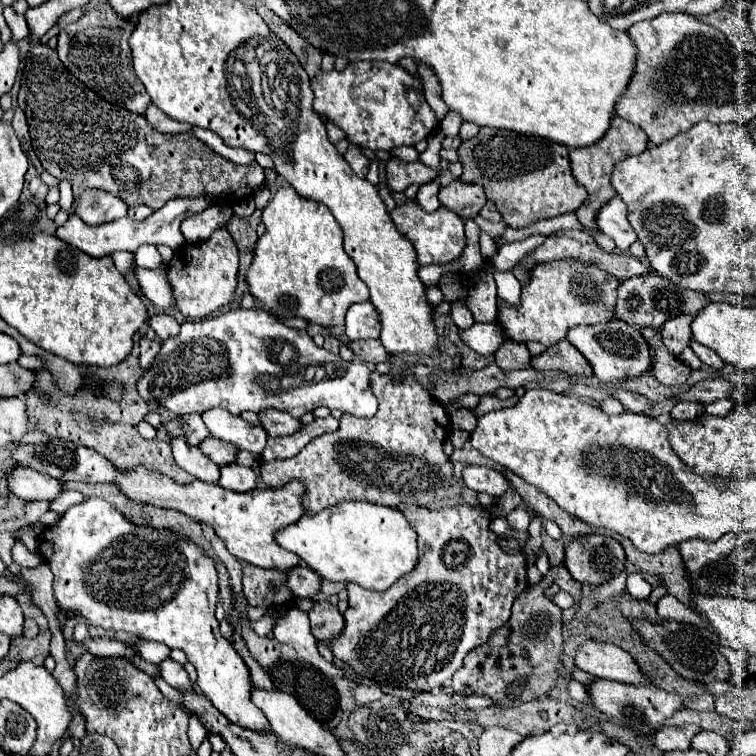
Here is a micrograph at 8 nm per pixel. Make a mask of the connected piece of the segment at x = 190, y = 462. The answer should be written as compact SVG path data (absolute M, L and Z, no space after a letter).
M184 436L174 438L170 444L172 444L174 460L182 470L186 470L188 474L192 474L194 478L206 484L218 484L220 468L212 460L208 460L196 446L190 446L184 440Z

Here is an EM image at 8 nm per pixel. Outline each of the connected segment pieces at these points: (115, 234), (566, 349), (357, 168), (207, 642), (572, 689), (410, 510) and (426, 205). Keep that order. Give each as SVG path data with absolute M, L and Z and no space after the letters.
M194 196L194 198L172 198L168 200L160 210L156 210L150 218L142 220L142 222L134 222L130 218L120 218L116 222L108 222L108 224L98 224L98 226L88 226L86 222L82 222L78 216L70 216L68 222L64 226L58 228L56 236L72 246L76 246L78 250L86 252L88 256L100 258L100 256L108 256L116 250L124 250L124 252L136 252L138 246L142 244L166 244L172 250L180 248L180 244L184 244L184 238L180 234L180 222L192 214L198 214L206 208L210 208L210 204L220 204L220 200L208 200L206 196Z
M562 340L558 344L550 346L540 356L534 356L532 368L536 368L536 370L560 370L560 372L568 372L570 376L586 376L586 378L590 378L594 374L588 360L568 340Z
M352 144L348 146L346 154L344 154L344 160L352 166L352 170L360 176L360 178L366 178L366 172L368 172L368 166L370 166L370 160L362 154L360 146L358 144Z
M86 498L68 508L56 526L46 526L42 536L38 534L38 552L54 574L52 590L60 608L80 612L90 624L104 630L124 630L142 640L164 642L168 648L184 650L188 662L192 662L198 672L200 690L230 722L260 734L272 732L266 716L250 700L252 682L246 662L234 646L222 638L220 624L214 618L218 602L218 576L214 562L200 552L192 540L166 530L158 532L154 528L136 526L102 498Z
M576 680L568 682L568 692L570 692L570 696L572 696L574 700L578 700L578 702L588 702L588 700L590 700L590 698L588 698L588 690L586 690L586 686L578 684Z
M398 504L408 524L418 534L420 560L408 576L396 580L386 592L364 590L358 584L346 584L350 608L344 612L346 626L342 634L330 642L332 654L346 662L356 674L372 678L384 686L436 690L462 666L464 656L486 644L492 632L508 622L514 600L528 588L526 558L522 550L506 550L500 546L502 536L490 530L494 518L484 506L450 506L430 510L416 504Z
M434 178L432 182L420 186L416 200L418 200L418 204L420 204L426 212L434 212L434 210L440 206L440 202L438 202L438 190L440 190L438 178Z

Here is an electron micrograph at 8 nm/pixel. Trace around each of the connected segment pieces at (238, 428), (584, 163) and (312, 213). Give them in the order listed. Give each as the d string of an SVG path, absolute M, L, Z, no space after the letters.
M212 408L202 414L202 420L212 436L238 446L240 450L250 450L252 454L262 454L266 446L266 432L262 426L254 426L240 416L232 416L222 408Z
M612 116L612 124L610 124L610 130L604 134L604 140L598 140L596 144L592 144L592 148L570 148L568 150L568 156L570 156L570 166L572 166L572 174L574 178L586 188L588 192L588 200L578 208L576 216L578 220L588 226L588 228L594 228L596 230L596 224L594 224L594 218L600 210L600 206L610 200L616 190L612 188L610 184L610 176L612 176L612 164L616 164L618 160L626 158L626 156L632 156L632 154L642 154L646 150L646 144L648 144L648 138L644 134L642 128L626 122L626 120L620 120L618 116Z
M280 188L268 206L264 208L262 220L266 224L264 236L256 240L254 246L254 260L246 272L246 284L248 292L260 302L260 306L276 314L280 318L304 318L308 322L316 322L324 328L332 326L344 326L344 314L346 308L354 302L366 302L368 300L368 288L356 274L356 264L350 260L350 256L344 252L342 246L342 230L336 224L334 216L328 214L328 208L324 204L316 204L312 200L300 198L294 188Z

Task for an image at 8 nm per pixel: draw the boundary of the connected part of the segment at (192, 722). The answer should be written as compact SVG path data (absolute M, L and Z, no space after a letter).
M192 714L190 716L190 720L188 720L188 736L190 736L190 744L192 744L192 748L196 750L200 744L202 744L202 740L208 736L208 730L204 728L204 724L198 720L198 716L196 714Z

